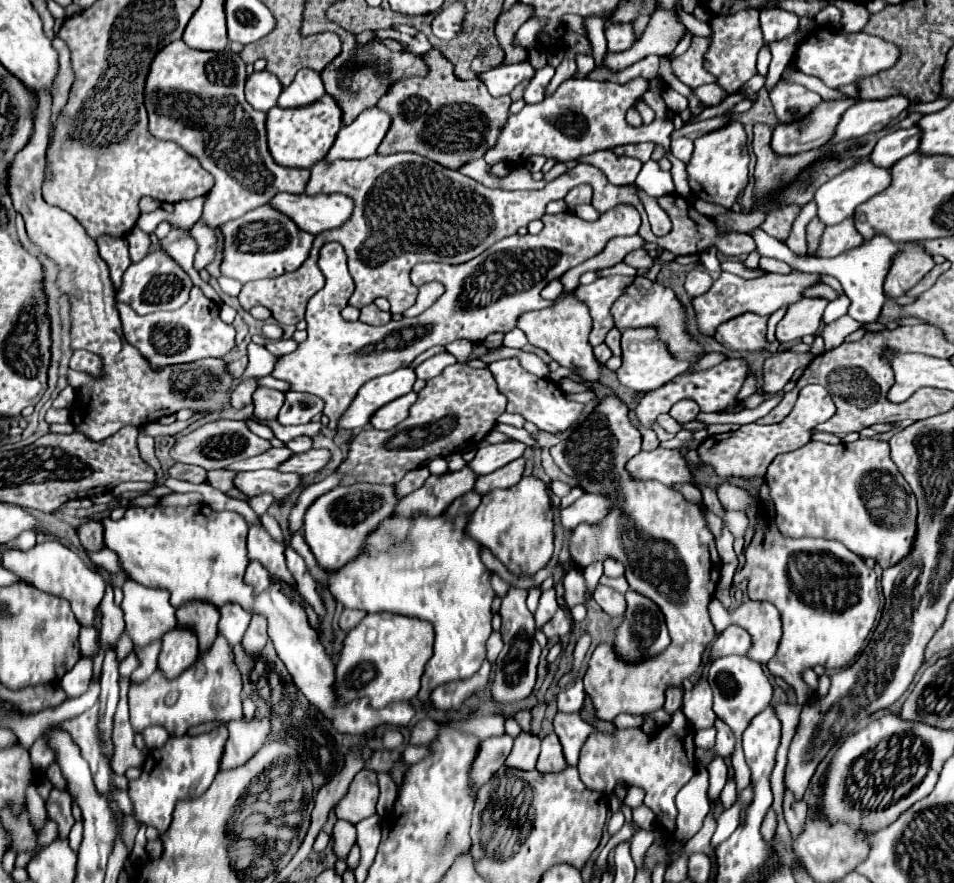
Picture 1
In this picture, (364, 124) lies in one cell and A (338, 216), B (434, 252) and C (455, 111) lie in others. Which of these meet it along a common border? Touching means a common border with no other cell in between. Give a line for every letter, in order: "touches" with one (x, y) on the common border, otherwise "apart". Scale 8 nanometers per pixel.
A: apart
B: touches (348, 159)
C: touches (387, 129)

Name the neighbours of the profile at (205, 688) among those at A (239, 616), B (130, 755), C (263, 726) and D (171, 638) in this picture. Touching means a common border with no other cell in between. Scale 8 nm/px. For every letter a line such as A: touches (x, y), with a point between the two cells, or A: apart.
A: touches (225, 640)
B: touches (132, 727)
C: touches (235, 719)
D: touches (180, 674)

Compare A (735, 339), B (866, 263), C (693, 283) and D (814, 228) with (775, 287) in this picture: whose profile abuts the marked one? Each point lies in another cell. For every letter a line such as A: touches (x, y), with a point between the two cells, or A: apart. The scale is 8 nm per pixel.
A: touches (738, 316)
B: touches (807, 272)
C: touches (704, 292)
D: apart

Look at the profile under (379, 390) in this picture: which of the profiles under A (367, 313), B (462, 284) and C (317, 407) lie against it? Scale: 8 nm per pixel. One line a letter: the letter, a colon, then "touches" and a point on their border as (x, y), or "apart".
A: apart
B: touches (361, 387)
C: apart

